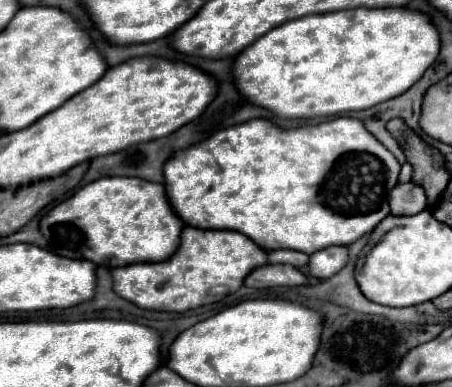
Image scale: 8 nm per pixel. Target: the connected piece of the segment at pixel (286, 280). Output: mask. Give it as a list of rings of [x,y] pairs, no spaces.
[[[265,264],[255,268],[245,280],[245,286],[251,288],[273,288],[273,286],[301,286],[305,284],[305,276],[289,266],[289,264]]]

